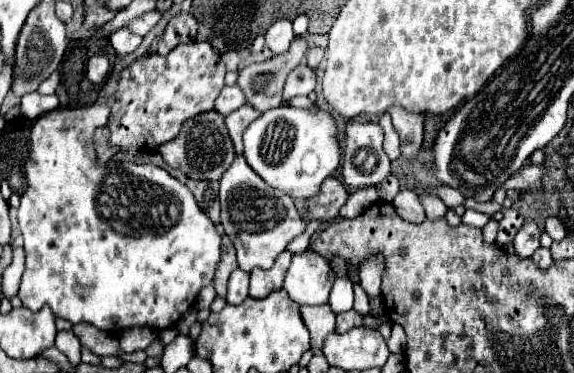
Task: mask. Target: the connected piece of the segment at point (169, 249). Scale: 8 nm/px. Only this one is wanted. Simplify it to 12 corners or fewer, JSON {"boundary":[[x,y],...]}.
{"boundary":[[94,105],[32,125],[18,297],[160,331],[222,259],[162,167],[98,165]]}

